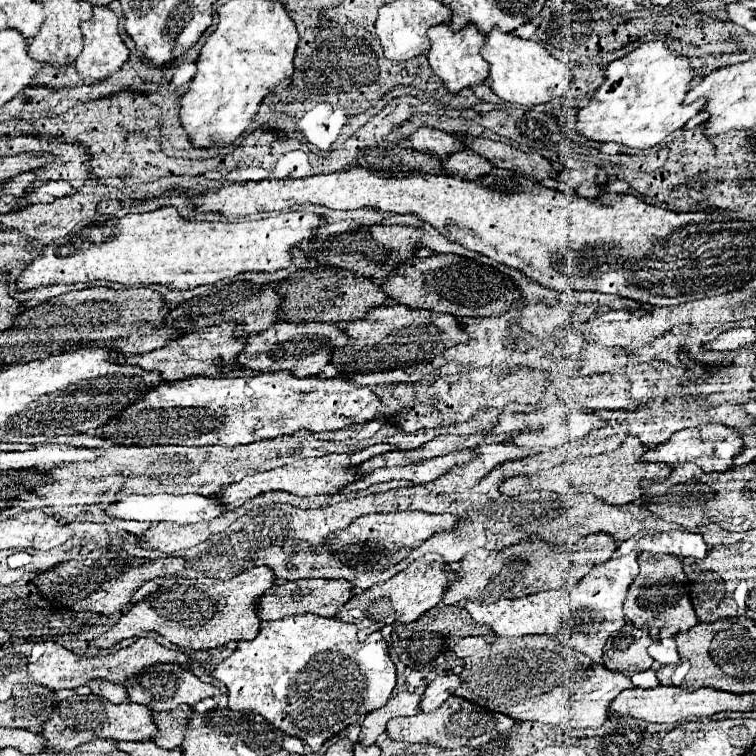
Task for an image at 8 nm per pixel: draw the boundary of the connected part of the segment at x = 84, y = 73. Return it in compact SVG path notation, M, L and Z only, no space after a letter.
M93 7L93 19L81 23L81 33L83 33L83 51L75 61L75 69L81 75L83 81L97 83L103 79L109 79L111 75L115 75L121 65L127 61L129 57L129 49L125 47L125 43L121 41L119 33L117 33L117 17L113 11L109 11L109 7Z

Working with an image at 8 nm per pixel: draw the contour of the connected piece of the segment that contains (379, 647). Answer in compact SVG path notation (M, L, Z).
M311 613L261 621L259 635L253 641L237 643L235 651L209 675L225 683L231 711L257 711L285 735L305 741L315 753L351 723L357 723L363 715L383 707L395 689L395 665L379 631L371 633L365 641L359 641L357 627L351 623Z

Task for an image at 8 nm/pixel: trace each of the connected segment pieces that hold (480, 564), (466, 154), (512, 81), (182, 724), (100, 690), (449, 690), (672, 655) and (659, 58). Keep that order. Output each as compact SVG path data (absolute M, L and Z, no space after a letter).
M605 533L589 535L571 547L573 549L565 547L565 549L555 551L551 547L539 545L537 539L531 539L531 541L525 539L525 543L521 541L497 553L491 553L485 549L467 553L461 559L461 565L453 571L457 579L449 583L449 587L445 589L443 603L459 605L465 599L477 599L479 603L491 603L495 599L521 599L525 595L539 593L545 589L559 589L567 581L579 581L595 565L609 561L611 555L615 553L615 543Z
M467 149L443 159L443 165L451 175L457 175L457 177L469 179L469 181L489 175L493 171L493 165L485 157L481 157L473 151L467 151Z
M497 29L487 33L483 57L491 63L491 73L489 73L491 89L495 91L497 97L501 97L507 103L533 107L537 103L553 101L567 93L569 83L573 79L571 69L565 63L551 57L549 51L539 43L525 41L513 33L503 33Z
M181 705L165 713L153 713L157 735L151 741L155 741L157 747L163 747L163 749L177 749L183 743L183 735L185 735L191 713L193 711L189 705Z
M93 679L93 681L87 683L87 687L95 695L99 695L99 697L111 701L111 703L125 703L127 701L127 691L125 691L123 685L109 683L109 681L101 681L101 679Z
M447 673L447 675L433 679L423 693L421 711L429 713L429 711L437 709L449 695L453 695L453 691L459 687L459 683L461 683L459 675L453 675L453 673Z
M661 639L661 641L651 643L649 655L657 663L661 663L661 665L669 665L669 663L677 663L679 661L679 653L677 653L675 639Z
M649 41L629 55L609 63L605 83L593 93L589 105L579 109L575 117L575 133L597 143L619 143L633 149L649 149L667 135L681 129L695 113L703 99L685 107L683 97L693 79L689 59L675 55L663 41Z

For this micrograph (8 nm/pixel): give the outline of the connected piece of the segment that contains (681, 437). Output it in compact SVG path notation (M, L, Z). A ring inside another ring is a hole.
M707 423L707 425L697 425L691 429L681 429L673 433L665 443L651 447L645 457L645 461L657 461L657 463L667 463L667 465L681 465L681 463L695 463L699 465L705 473L711 471L727 471L731 469L731 461L735 455L739 455L743 447L743 439L735 429L729 429L719 423Z

